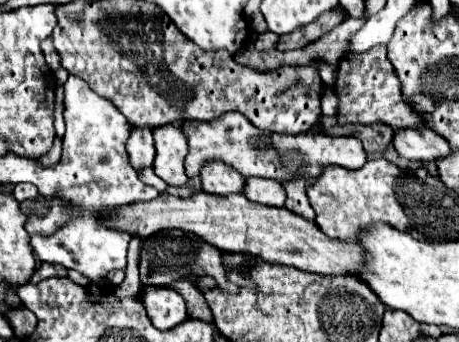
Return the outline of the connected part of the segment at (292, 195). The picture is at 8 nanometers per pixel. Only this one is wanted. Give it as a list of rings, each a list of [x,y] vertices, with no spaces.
[[[285,181],[283,187],[287,191],[287,201],[285,201],[285,207],[293,213],[299,213],[301,217],[309,219],[309,221],[315,221],[315,211],[313,207],[307,203],[307,189],[311,187],[313,183],[303,183],[303,181]]]

